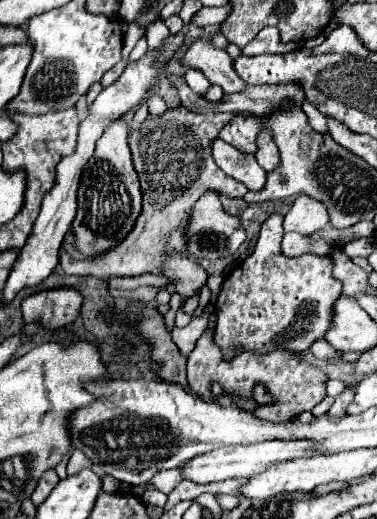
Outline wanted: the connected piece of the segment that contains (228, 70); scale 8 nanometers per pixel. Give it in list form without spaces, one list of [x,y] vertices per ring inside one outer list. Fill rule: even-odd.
[[[196,40],[186,50],[182,64],[186,68],[200,68],[200,72],[204,72],[208,80],[218,84],[226,94],[242,92],[246,88],[244,80],[240,80],[234,70],[234,60],[208,40]]]

